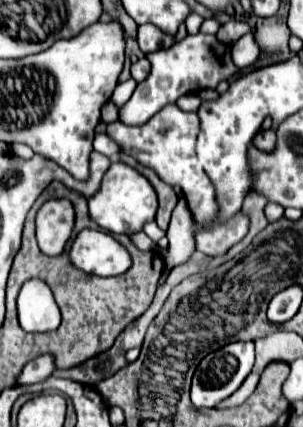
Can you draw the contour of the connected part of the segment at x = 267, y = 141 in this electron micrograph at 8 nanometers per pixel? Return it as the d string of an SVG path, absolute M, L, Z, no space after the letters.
M267 130L267 132L259 132L253 140L253 144L261 150L261 152L273 152L275 148L275 142L277 142L277 136L273 130Z

